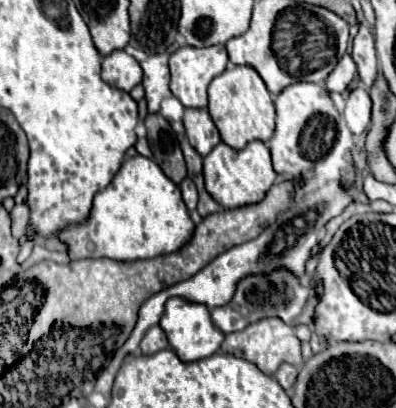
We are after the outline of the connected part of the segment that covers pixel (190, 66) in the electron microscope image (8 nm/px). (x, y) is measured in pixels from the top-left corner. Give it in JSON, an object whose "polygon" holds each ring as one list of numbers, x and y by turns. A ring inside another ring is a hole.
{"polygon":[[213,45,213,47,181,47,177,49,169,59,171,69,171,93,183,103,183,107,207,107,207,85,213,77,221,75,227,67,227,51,225,45]]}

